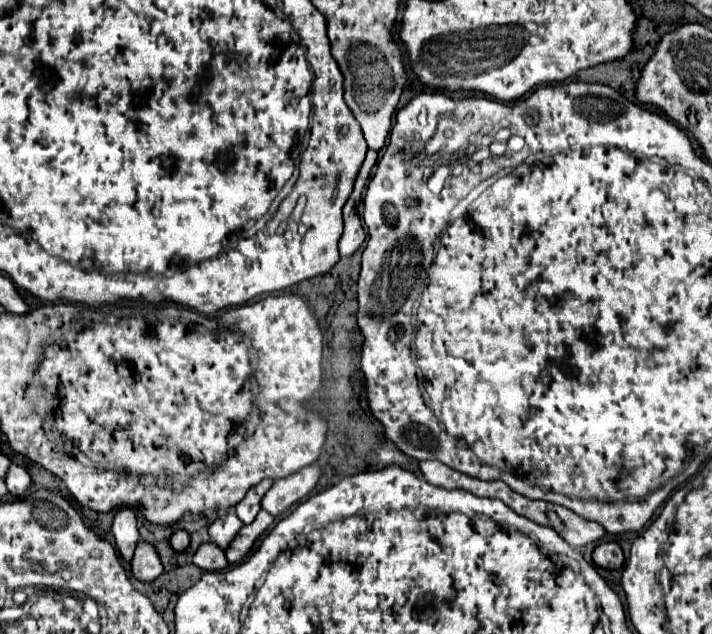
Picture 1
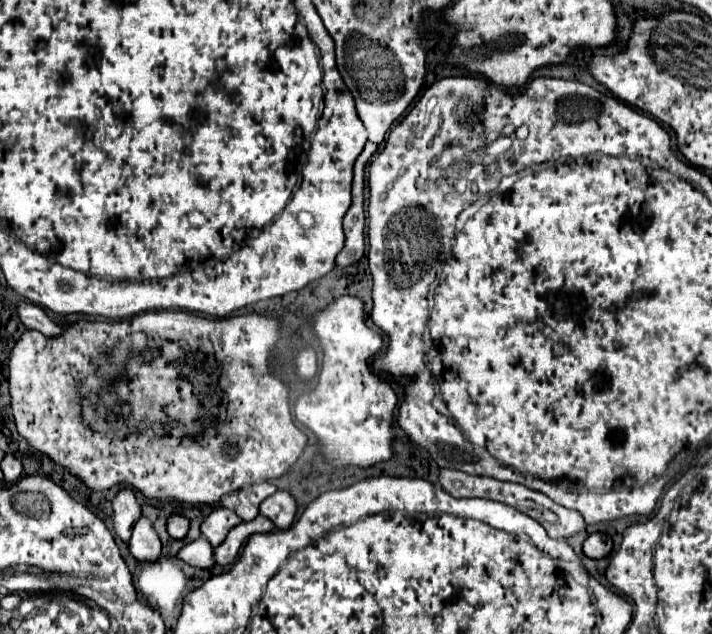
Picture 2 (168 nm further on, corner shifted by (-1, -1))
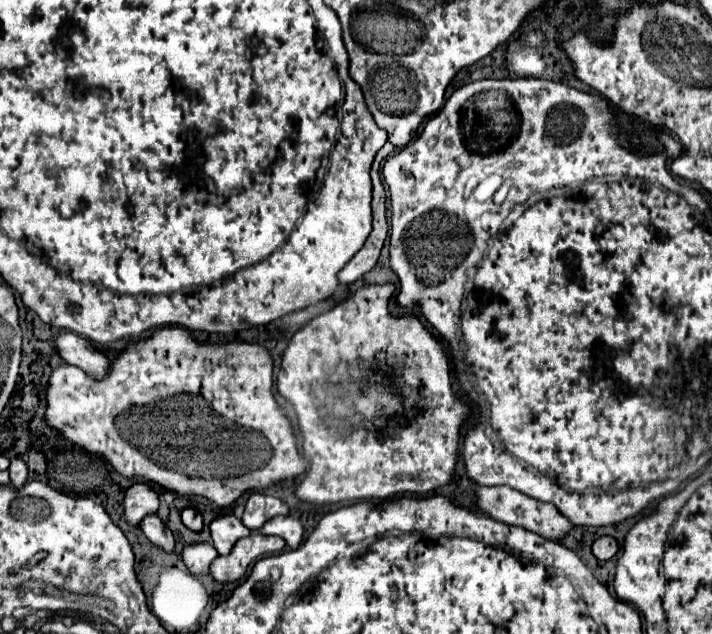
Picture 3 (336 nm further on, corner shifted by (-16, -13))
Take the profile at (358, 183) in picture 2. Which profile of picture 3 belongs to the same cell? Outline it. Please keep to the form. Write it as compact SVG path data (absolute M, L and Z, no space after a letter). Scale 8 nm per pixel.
M386 142L380 148L380 152L376 154L376 160L372 164L372 172L370 172L372 174L372 188L374 188L372 190L372 216L374 216L372 232L366 238L364 246L360 248L360 252L338 274L338 278L340 278L342 284L350 284L350 282L358 280L366 272L370 272L374 268L374 264L378 262L382 244L384 244L386 234L388 234L388 224L386 224L386 194L384 194L384 186L382 186L382 180L380 180L380 168L382 168L382 162L392 152L394 152L394 146Z

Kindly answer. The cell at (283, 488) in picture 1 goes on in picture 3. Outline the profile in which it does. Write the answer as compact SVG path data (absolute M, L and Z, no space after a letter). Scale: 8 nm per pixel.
M276 516L276 518L268 520L264 524L264 528L260 528L260 532L282 536L286 540L288 548L298 548L304 538L304 526L302 526L300 518L294 518L294 516Z

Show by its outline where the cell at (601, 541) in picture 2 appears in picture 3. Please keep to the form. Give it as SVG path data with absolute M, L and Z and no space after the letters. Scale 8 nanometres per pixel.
M602 536L602 538L598 538L598 540L594 542L592 552L594 552L594 556L596 556L598 560L610 560L610 558L614 558L616 552L618 552L618 542L616 542L612 536Z

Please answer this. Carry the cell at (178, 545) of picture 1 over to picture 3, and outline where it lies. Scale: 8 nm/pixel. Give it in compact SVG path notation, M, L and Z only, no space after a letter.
M192 508L182 510L182 522L184 522L186 528L190 528L190 530L194 530L194 532L200 532L202 526L204 526L202 516L200 516L196 510L192 510Z

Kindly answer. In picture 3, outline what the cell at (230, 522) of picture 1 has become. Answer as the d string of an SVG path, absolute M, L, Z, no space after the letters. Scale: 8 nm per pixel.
M228 514L228 516L216 518L210 524L210 532L212 532L214 548L218 550L218 554L226 556L232 550L232 546L236 544L236 540L248 536L252 530L246 528L240 518L236 518L234 514Z

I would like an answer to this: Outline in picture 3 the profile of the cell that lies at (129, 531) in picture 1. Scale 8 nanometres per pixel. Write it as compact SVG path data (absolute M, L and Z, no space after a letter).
M132 484L124 496L124 514L128 524L140 526L140 522L158 510L158 494L148 484Z

